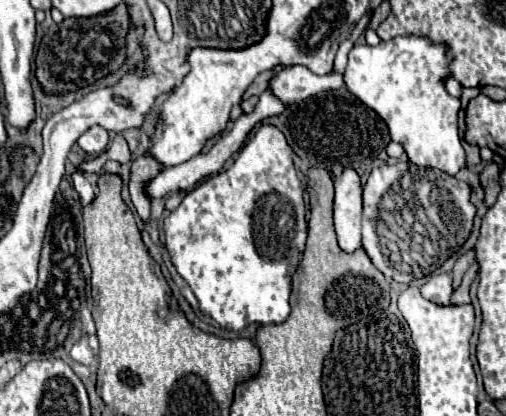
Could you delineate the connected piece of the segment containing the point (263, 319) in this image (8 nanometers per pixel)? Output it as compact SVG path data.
M261 126L255 132L255 136L241 148L241 152L239 152L239 156L231 168L227 168L215 176L209 176L195 190L187 192L183 202L165 218L165 248L169 252L171 264L175 266L177 274L189 284L191 292L195 294L195 298L199 302L199 312L213 318L219 326L223 326L227 330L235 330L235 332L239 332L251 324L267 326L267 324L281 324L287 320L287 316L291 314L291 306L289 306L291 278L293 278L293 272L297 270L297 264L301 262L301 252L305 250L305 238L307 238L307 222L305 222L303 186L301 186L301 182L297 178L297 170L293 166L293 150L289 148L283 132L277 130L275 126Z

